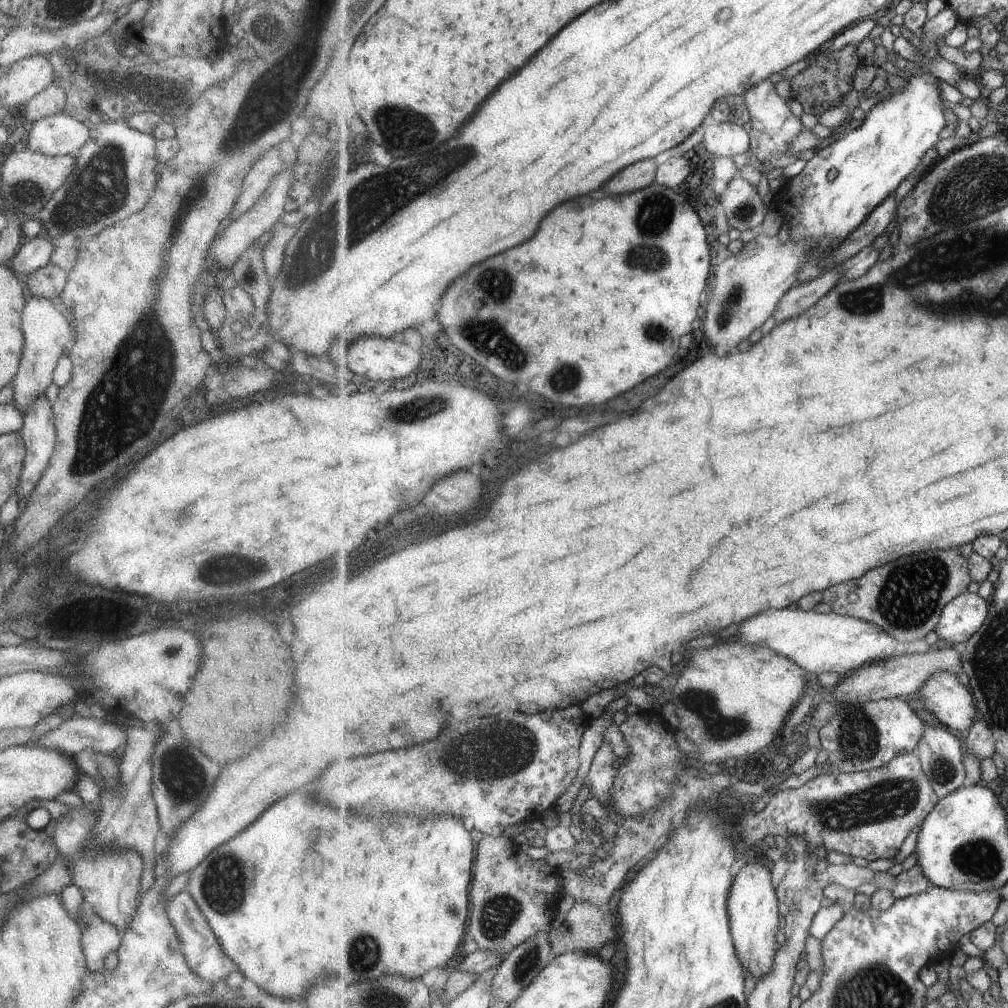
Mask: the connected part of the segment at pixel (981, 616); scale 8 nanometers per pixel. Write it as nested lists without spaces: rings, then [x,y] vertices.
[[[963,593],[951,600],[943,609],[938,627],[935,632],[940,643],[951,646],[963,646],[978,630],[986,623],[987,615],[990,614],[991,601],[983,599],[977,593]]]

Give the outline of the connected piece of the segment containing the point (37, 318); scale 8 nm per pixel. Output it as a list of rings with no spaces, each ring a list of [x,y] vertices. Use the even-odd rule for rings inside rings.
[[[25,296],[20,310],[20,329],[23,335],[23,348],[20,361],[10,380],[12,401],[21,414],[29,408],[35,397],[44,394],[51,384],[51,372],[59,357],[66,352],[68,338],[68,321],[66,312],[59,306],[51,304],[49,299]]]

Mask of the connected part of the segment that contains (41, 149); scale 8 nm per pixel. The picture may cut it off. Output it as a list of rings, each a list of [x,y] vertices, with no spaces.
[[[62,112],[35,120],[25,132],[27,149],[43,155],[72,153],[83,146],[88,138],[86,125]]]

